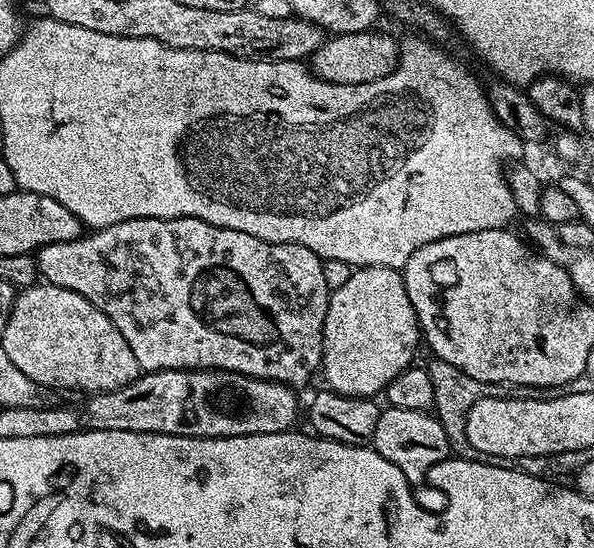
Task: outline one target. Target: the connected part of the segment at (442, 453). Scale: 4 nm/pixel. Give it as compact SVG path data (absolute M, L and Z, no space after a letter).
M384 406L377 417L377 429L373 429L370 446L381 453L385 461L393 461L393 465L397 465L397 469L401 469L407 480L415 485L426 480L433 465L450 459L453 455L442 421L431 411L417 409Z

